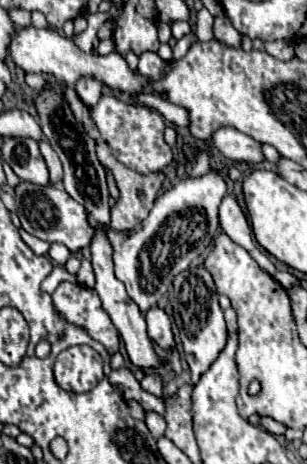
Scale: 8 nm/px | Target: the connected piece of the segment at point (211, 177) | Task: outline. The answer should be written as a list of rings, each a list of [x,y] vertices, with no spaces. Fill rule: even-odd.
[[[210,170],[198,178],[184,178],[160,194],[140,228],[130,230],[128,234],[108,228],[108,238],[114,248],[114,274],[124,282],[128,296],[138,304],[142,314],[156,308],[172,278],[214,244],[220,230],[218,206],[226,192],[224,174],[220,170]],[[148,246],[152,246],[152,252],[148,252]]]

